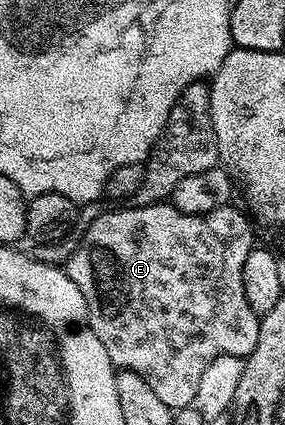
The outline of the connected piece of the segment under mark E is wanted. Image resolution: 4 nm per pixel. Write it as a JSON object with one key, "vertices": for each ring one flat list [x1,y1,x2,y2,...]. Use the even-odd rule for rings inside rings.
{"vertices":[[168,201,141,207,129,205,117,207,120,207,117,211,107,209,102,213,102,217,90,225,90,229,82,237,78,249,74,249,74,253,67,261,68,276,70,281,74,281,78,285,78,289,86,301,88,324,98,337,98,341,102,341,102,345,106,345,106,353,110,353,113,367,122,371,138,373,138,377,142,377,142,381,146,381,146,385,150,385,150,389,154,389,154,394,167,407,179,409,193,406,198,393,198,380,202,377,202,372,206,370,206,365,210,365,210,361,214,361,214,357,229,355,244,359,254,349,254,344,258,342,260,316,254,309,250,309,250,301,246,301,246,285,242,285,242,265,246,265,246,257,252,252,254,246,254,240,252,240,253,220,247,214,244,216,236,208,236,205,214,209,210,213,201,215,182,213]]}

